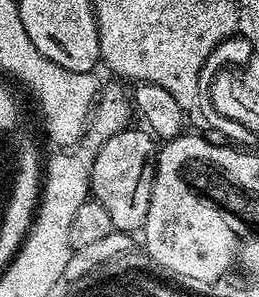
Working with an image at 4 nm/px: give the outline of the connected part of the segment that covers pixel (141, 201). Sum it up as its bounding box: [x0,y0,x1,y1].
[90,127,159,234]

